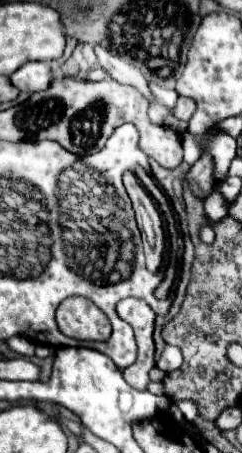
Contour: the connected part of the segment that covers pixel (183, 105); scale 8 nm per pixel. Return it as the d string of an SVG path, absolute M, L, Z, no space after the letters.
M179 97L177 99L177 105L173 107L173 115L181 121L189 121L191 115L195 111L195 101L193 99L187 99L187 97Z

